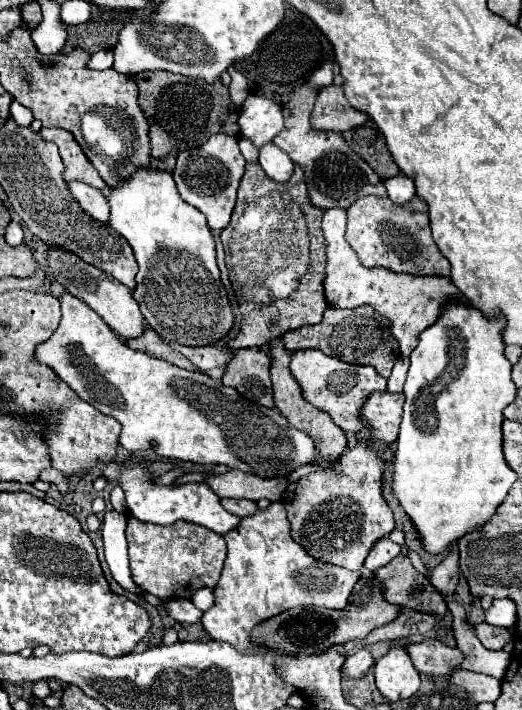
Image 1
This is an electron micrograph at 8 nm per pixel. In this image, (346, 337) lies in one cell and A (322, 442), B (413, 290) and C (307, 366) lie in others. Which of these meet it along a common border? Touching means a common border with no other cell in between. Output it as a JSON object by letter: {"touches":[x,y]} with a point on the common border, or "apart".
{"A":{"touches":[284,345]},"B":{"touches":[381,315]},"C":{"touches":[342,360]}}

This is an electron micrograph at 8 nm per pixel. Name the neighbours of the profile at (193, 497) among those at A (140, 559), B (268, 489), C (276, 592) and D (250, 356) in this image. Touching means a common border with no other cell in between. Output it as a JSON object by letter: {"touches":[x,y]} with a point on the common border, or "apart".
{"A":{"touches":[175,522]},"B":{"touches":[211,490]},"C":{"touches":[233,529]},"D":"apart"}

